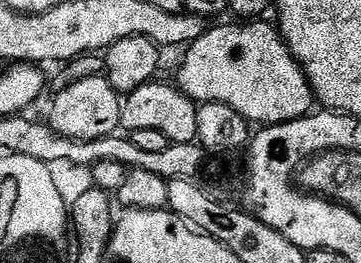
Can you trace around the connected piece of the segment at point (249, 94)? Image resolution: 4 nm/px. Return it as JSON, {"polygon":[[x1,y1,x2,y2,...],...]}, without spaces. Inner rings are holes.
{"polygon":[[234,21,231,27,211,26,185,48,177,86,201,105,220,102,231,106,251,124,273,125,304,119,315,110,310,82,273,22]]}

